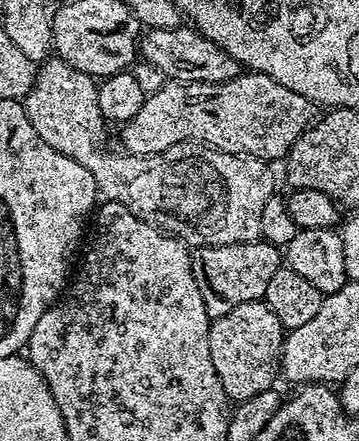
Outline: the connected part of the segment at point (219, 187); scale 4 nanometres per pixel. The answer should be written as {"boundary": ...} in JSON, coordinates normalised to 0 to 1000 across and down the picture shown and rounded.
{"boundary":[[[136,134],[109,150],[95,197],[64,222],[61,236],[84,279],[95,279],[95,297],[117,306],[117,324],[139,324],[150,342],[240,379],[251,397],[262,397],[270,440],[290,456],[340,460],[340,469],[384,488],[384,497],[415,501],[437,519],[499,537],[526,560],[649,556],[727,544],[730,478],[741,472],[741,451],[763,444],[766,429],[758,426],[769,420],[755,388],[747,385],[755,383],[749,367],[663,347],[621,347],[613,338],[554,324],[487,329],[415,356],[290,338],[290,317],[301,302],[290,295],[295,277],[284,252],[273,252],[270,177],[240,170],[164,134]]]}

